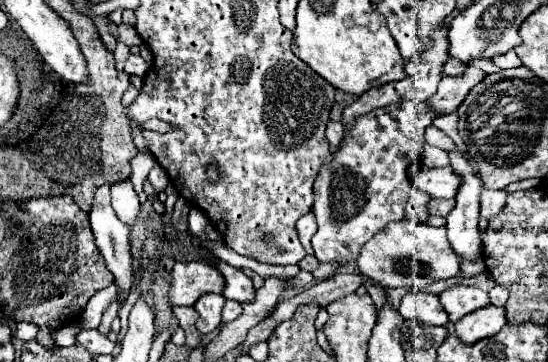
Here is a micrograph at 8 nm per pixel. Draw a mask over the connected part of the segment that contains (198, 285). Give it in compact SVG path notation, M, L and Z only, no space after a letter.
M176 261L168 301L172 307L194 305L204 293L222 293L224 279L218 269L206 261Z

